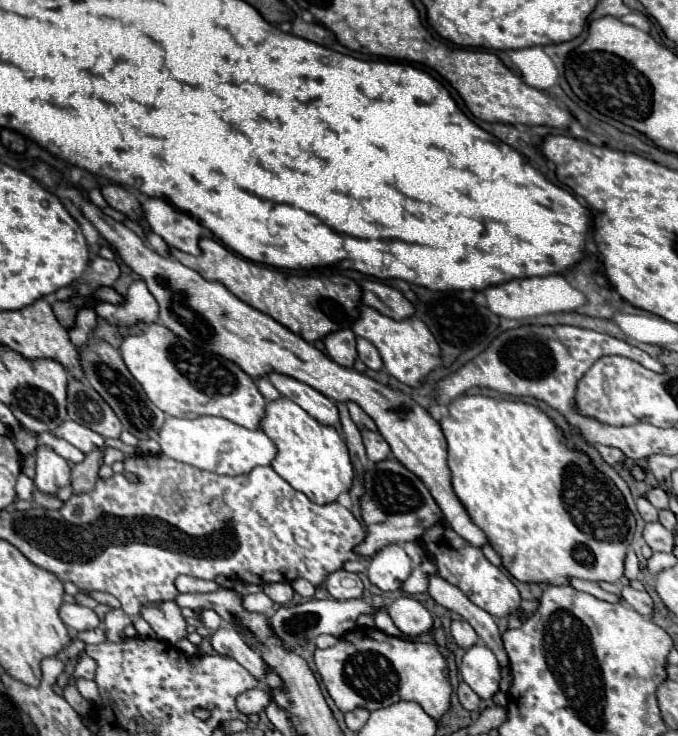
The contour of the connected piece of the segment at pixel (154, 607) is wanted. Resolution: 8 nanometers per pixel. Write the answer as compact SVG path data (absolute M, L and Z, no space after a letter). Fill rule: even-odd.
M160 601L160 603L144 603L140 617L154 629L160 641L168 641L174 645L176 641L186 637L186 621L180 615L180 607L176 601Z

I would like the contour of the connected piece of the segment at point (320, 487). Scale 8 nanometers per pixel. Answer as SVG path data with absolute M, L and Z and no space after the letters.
M278 397L276 401L266 403L266 415L260 421L260 429L274 441L278 449L270 467L294 489L302 491L310 501L326 505L336 501L340 493L352 487L354 471L342 435L334 427L322 425L310 417L288 397Z

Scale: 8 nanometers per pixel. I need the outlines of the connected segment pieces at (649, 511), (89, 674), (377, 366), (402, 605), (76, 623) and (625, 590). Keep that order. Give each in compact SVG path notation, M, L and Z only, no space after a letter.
M638 497L636 499L636 505L638 505L638 513L642 515L644 521L648 521L648 523L658 521L658 509L646 497Z
M80 657L80 661L74 667L72 677L74 679L94 679L94 671L96 671L96 663L90 657Z
M356 337L356 349L358 349L358 357L362 359L362 363L368 367L368 369L374 369L374 371L380 371L382 369L382 357L380 357L380 353L378 353L378 349L370 343L370 341L366 341L366 339L362 339L362 337Z
M400 597L396 599L390 609L388 609L394 625L404 633L412 633L412 635L420 635L428 629L432 629L432 617L430 617L430 611L420 603L416 601L414 597Z
M62 603L60 611L58 611L60 619L64 621L64 625L68 625L70 629L74 631L86 631L86 629L96 629L100 619L98 615L88 609L88 607L82 607L78 603Z
M630 585L622 587L622 599L634 609L638 611L642 617L652 617L652 599L646 591L636 591Z

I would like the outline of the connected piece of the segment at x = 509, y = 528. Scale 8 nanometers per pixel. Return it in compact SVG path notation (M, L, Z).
M462 395L454 399L448 407L448 415L440 419L442 433L448 441L448 467L452 471L452 487L466 511L470 513L472 521L488 535L490 545L500 553L504 567L510 571L512 577L518 581L532 581L532 583L554 583L562 585L570 577L578 579L588 579L588 581L610 581L618 583L620 577L624 575L624 557L628 551L628 545L632 543L634 537L634 515L630 513L622 493L614 485L610 477L606 477L602 471L598 471L592 463L592 459L584 451L570 449L564 441L562 431L554 425L554 421L536 405L522 403L522 401L508 401L508 399L494 399L486 395Z

